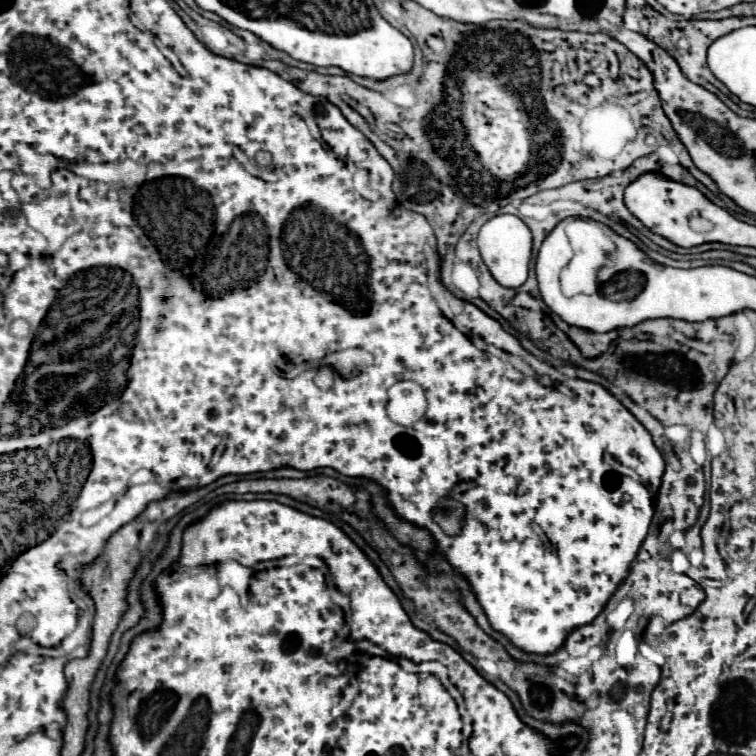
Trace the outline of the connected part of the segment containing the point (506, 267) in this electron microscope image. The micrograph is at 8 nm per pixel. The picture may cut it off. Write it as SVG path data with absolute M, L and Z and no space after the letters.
M500 214L490 218L478 234L478 248L484 264L488 266L490 274L508 288L518 288L528 278L528 264L532 258L532 234L530 228L518 218L510 214Z

